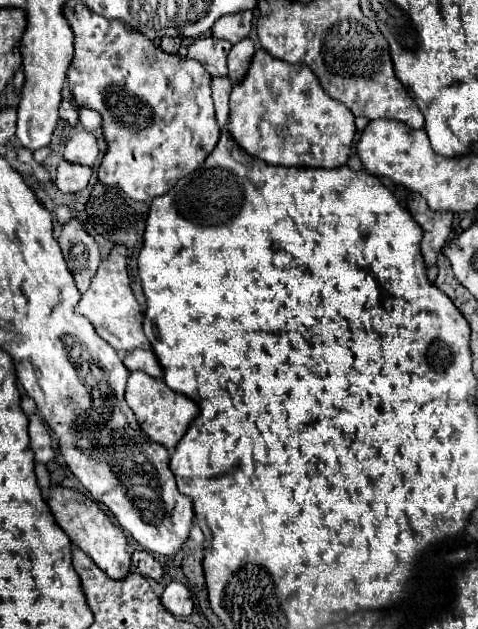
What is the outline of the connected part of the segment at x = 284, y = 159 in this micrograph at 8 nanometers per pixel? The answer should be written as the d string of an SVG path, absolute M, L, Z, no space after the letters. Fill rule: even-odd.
M258 49L246 77L230 93L228 131L252 157L284 167L342 167L354 141L354 115L330 99L306 65L290 65Z

